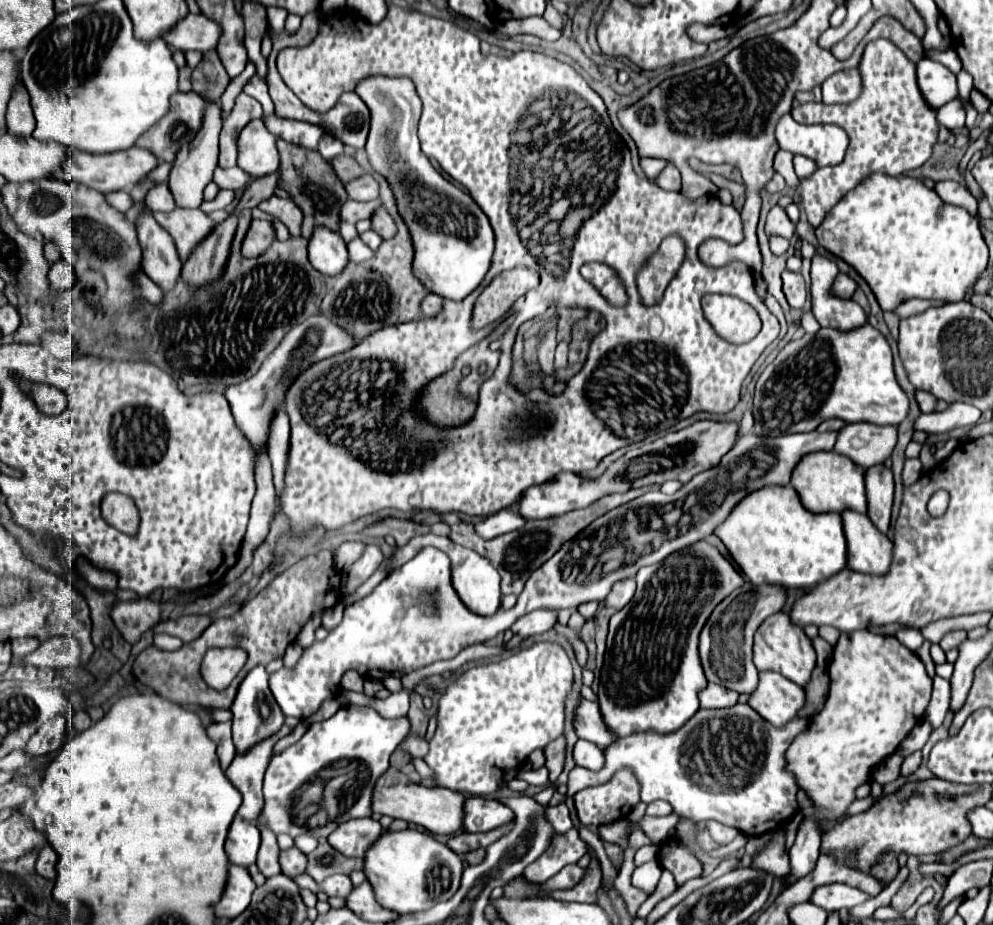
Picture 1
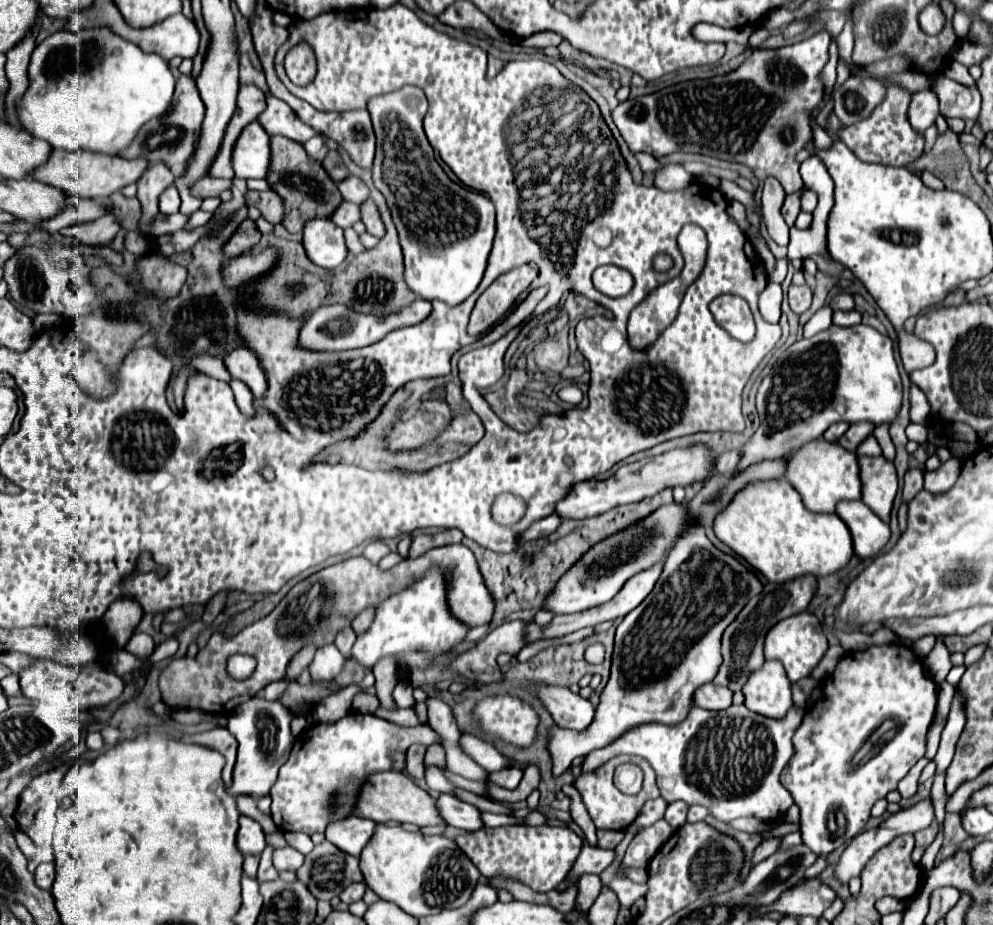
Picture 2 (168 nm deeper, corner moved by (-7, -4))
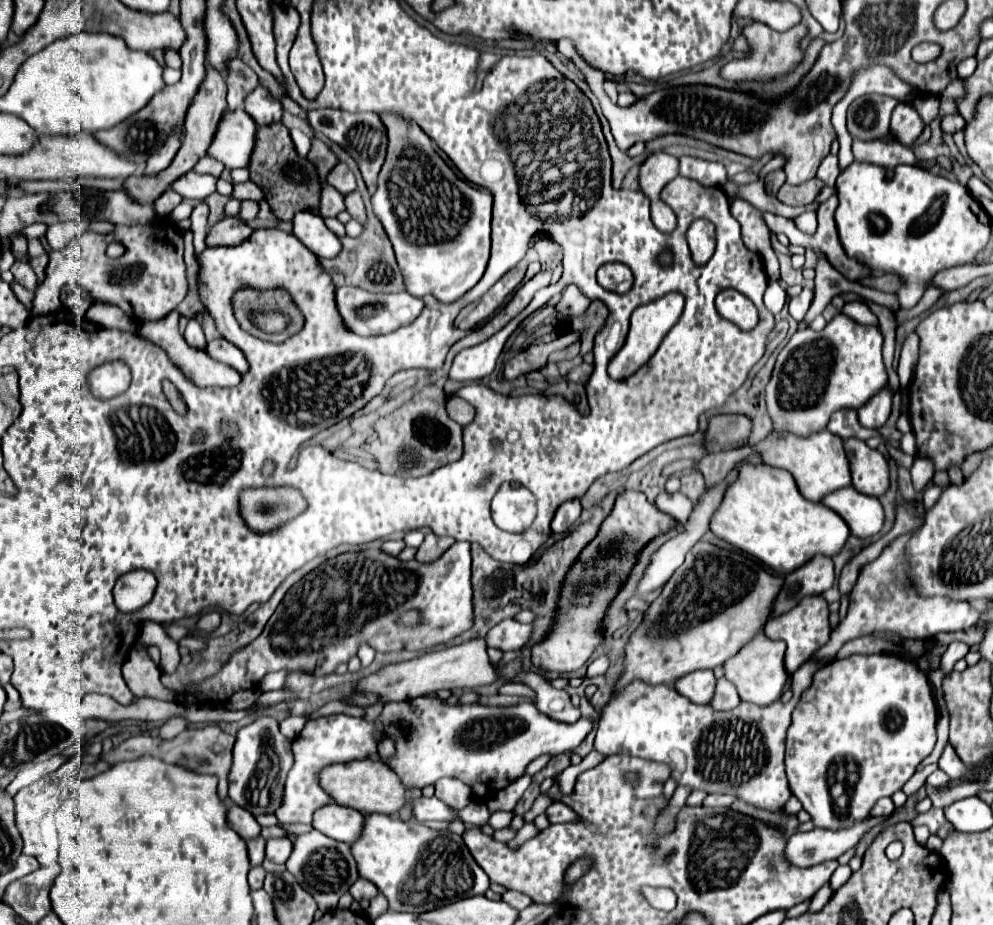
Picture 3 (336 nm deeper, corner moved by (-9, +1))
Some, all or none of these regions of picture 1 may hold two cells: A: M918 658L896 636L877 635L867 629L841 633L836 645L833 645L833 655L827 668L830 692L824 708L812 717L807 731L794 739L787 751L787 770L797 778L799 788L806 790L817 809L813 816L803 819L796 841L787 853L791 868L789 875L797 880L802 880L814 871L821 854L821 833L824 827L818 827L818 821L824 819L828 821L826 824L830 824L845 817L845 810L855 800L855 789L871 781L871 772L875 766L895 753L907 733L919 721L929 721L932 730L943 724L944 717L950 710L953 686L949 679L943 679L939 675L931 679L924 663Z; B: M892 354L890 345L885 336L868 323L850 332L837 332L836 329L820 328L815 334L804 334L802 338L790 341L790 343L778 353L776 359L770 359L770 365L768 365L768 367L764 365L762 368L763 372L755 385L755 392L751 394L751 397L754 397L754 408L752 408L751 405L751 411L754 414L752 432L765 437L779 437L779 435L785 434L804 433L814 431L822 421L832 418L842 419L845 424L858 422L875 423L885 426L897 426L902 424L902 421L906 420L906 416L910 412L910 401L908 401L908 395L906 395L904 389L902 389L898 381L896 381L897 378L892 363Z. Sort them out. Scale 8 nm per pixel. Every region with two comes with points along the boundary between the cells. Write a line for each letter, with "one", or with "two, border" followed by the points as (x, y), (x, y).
A: two, border (933, 679), (930, 698), (922, 714), (923, 718)
B: one

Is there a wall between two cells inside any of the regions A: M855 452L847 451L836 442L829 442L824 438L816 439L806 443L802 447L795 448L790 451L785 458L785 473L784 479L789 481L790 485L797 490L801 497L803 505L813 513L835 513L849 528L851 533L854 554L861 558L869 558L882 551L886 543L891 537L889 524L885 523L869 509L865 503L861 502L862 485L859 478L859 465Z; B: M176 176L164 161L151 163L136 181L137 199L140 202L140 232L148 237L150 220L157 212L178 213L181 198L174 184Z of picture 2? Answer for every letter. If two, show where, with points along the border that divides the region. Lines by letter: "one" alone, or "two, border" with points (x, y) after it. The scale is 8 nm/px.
A: two, border (859, 500), (841, 500), (835, 506), (835, 512)
B: two, border (173, 184), (158, 197), (157, 205), (159, 211)

